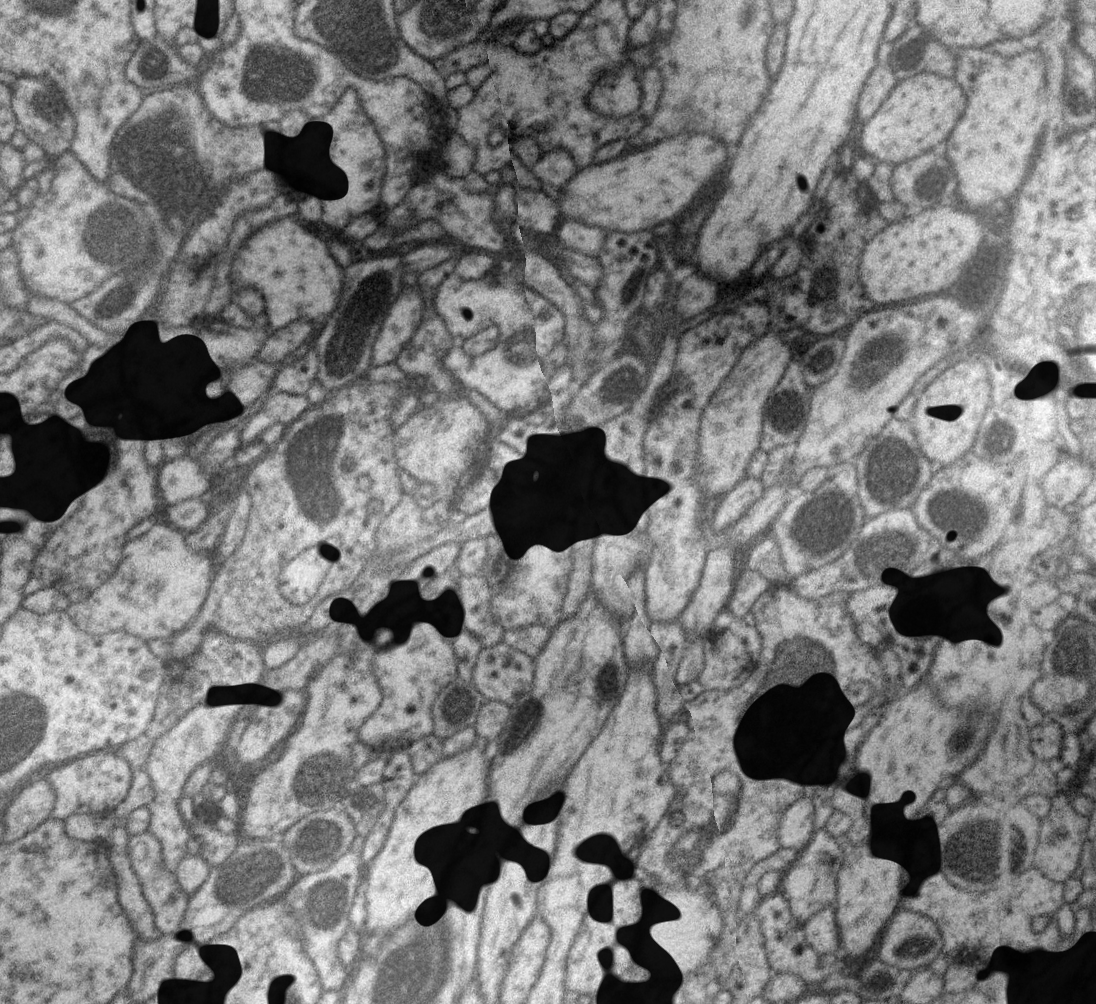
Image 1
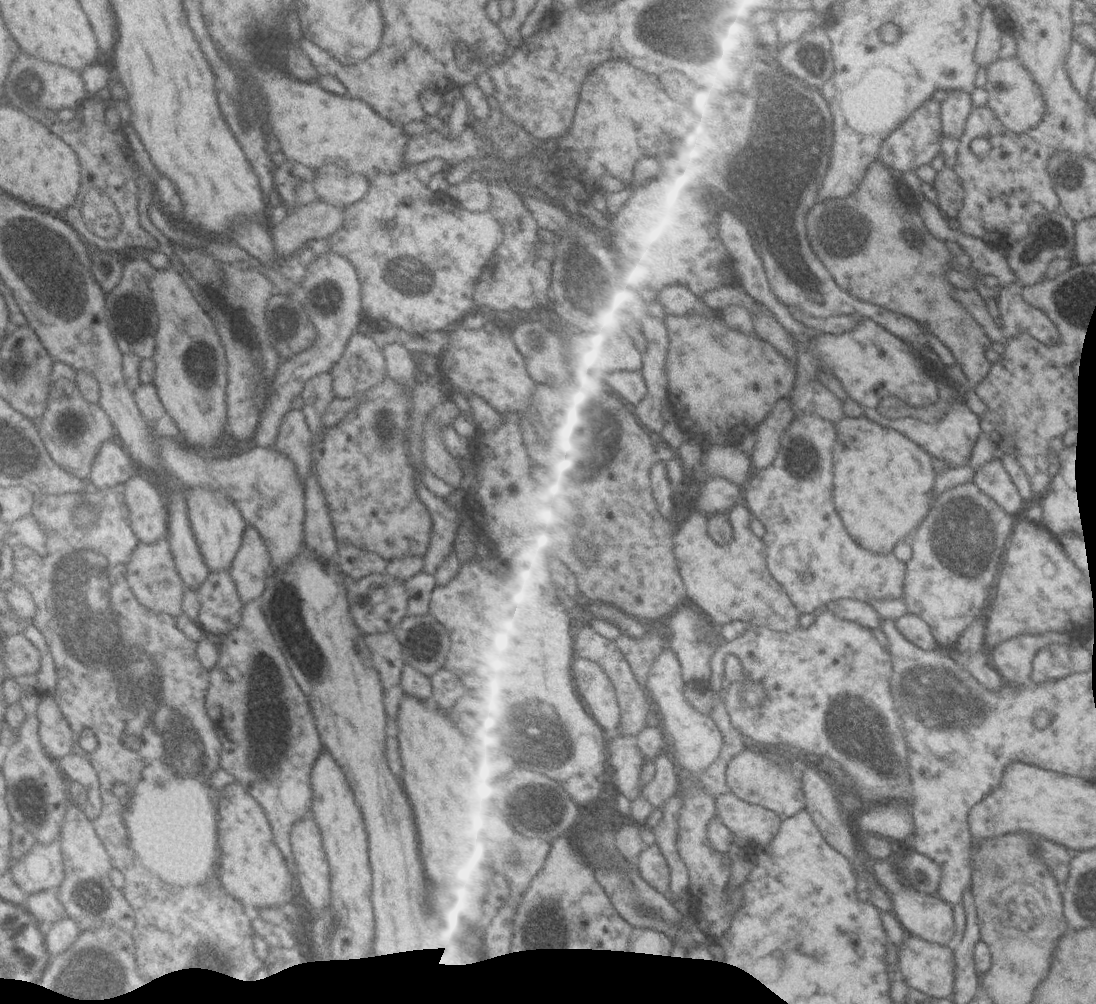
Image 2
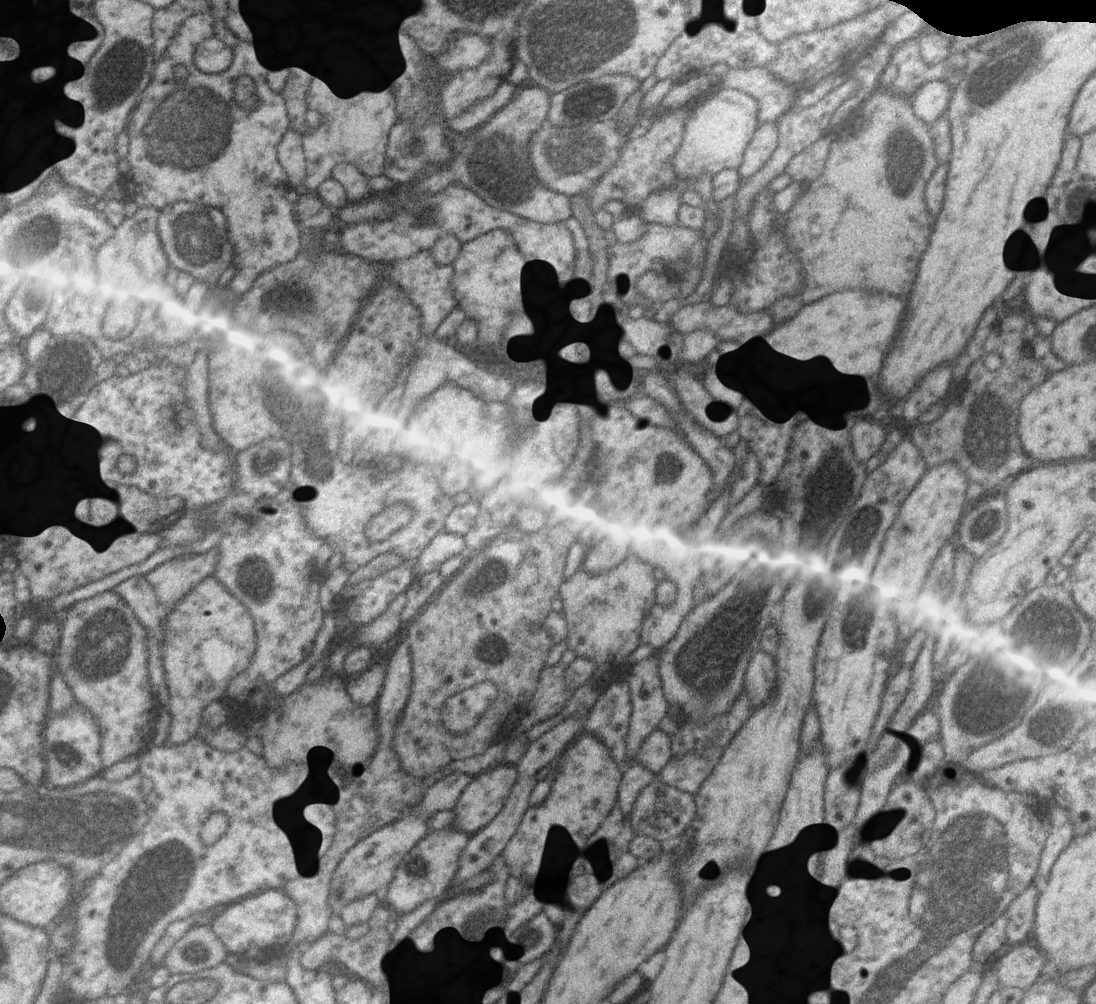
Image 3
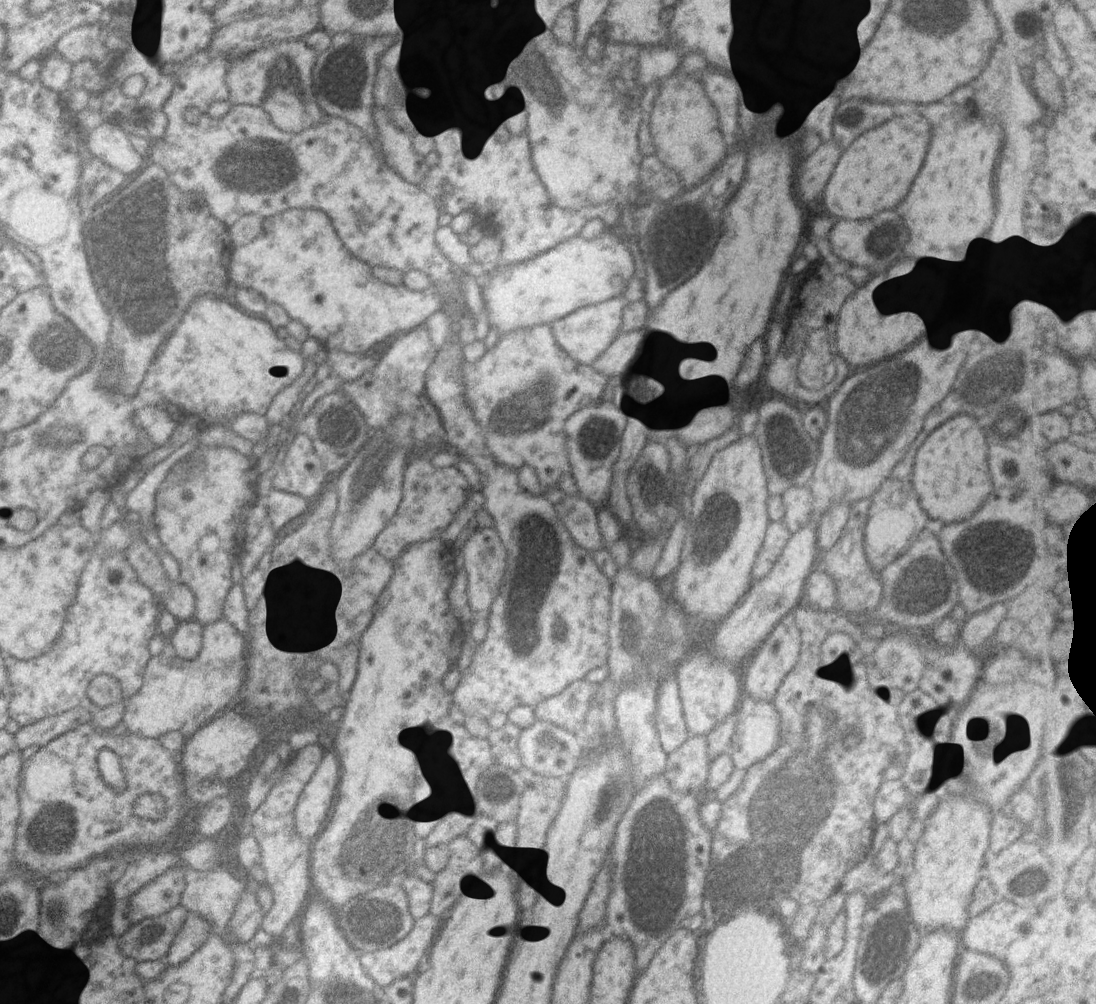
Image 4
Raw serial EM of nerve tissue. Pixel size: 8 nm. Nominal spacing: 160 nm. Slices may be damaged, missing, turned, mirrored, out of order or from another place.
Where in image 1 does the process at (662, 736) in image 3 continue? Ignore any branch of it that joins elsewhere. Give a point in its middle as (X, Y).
(476, 593)

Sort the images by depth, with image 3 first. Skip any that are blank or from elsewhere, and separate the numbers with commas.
3, 1, 2, 4

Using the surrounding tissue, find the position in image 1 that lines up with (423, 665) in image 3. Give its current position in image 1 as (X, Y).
(259, 520)

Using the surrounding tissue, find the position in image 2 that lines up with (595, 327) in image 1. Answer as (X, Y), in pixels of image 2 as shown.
(329, 262)

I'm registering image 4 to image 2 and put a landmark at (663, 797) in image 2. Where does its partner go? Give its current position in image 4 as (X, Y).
(242, 913)

